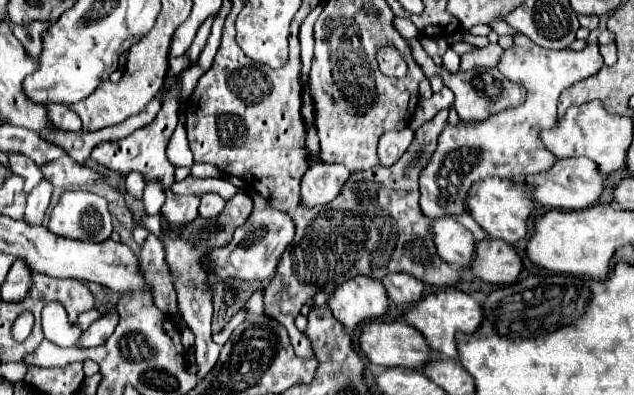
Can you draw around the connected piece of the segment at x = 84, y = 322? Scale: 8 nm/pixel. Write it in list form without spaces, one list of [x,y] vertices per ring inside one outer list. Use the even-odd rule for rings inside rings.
[[[88,311],[88,313],[82,313],[80,317],[78,317],[78,321],[76,321],[76,325],[80,327],[80,329],[88,329],[96,319],[100,319],[102,317],[102,313],[100,311]]]

